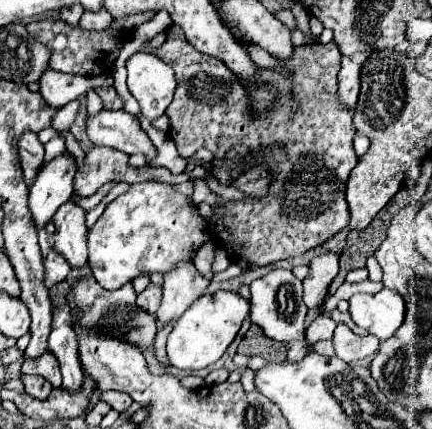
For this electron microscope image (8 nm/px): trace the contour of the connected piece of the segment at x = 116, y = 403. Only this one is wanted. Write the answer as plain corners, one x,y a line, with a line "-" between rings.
105,391
103,395
101,395
101,399
103,401
107,401
113,409
117,409
117,411
127,411
129,407
131,407
131,395
127,395
127,393
119,393
119,391

